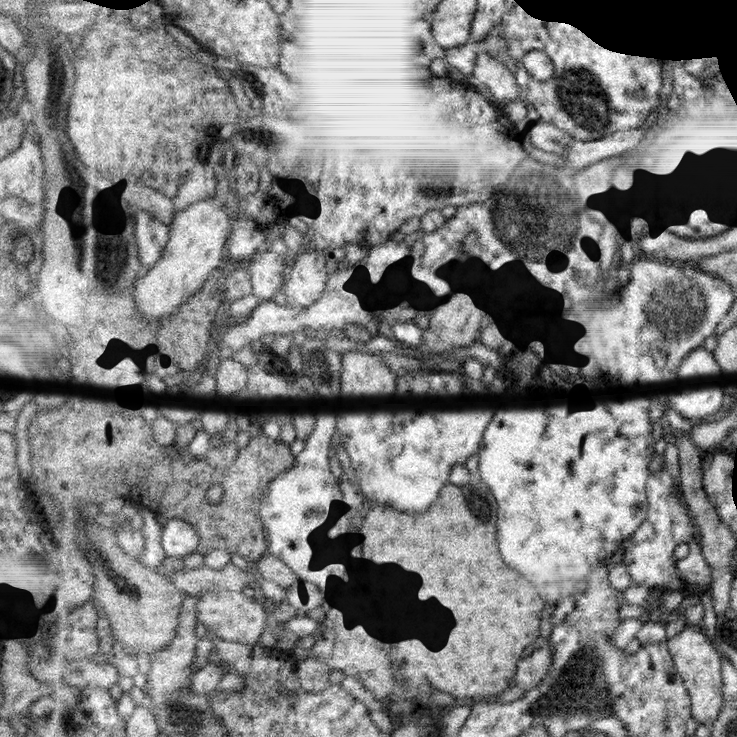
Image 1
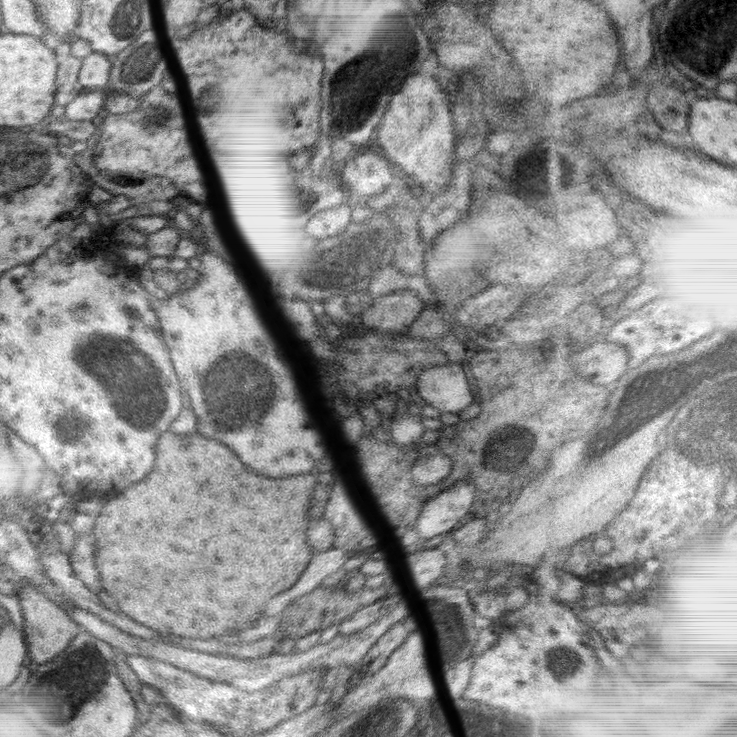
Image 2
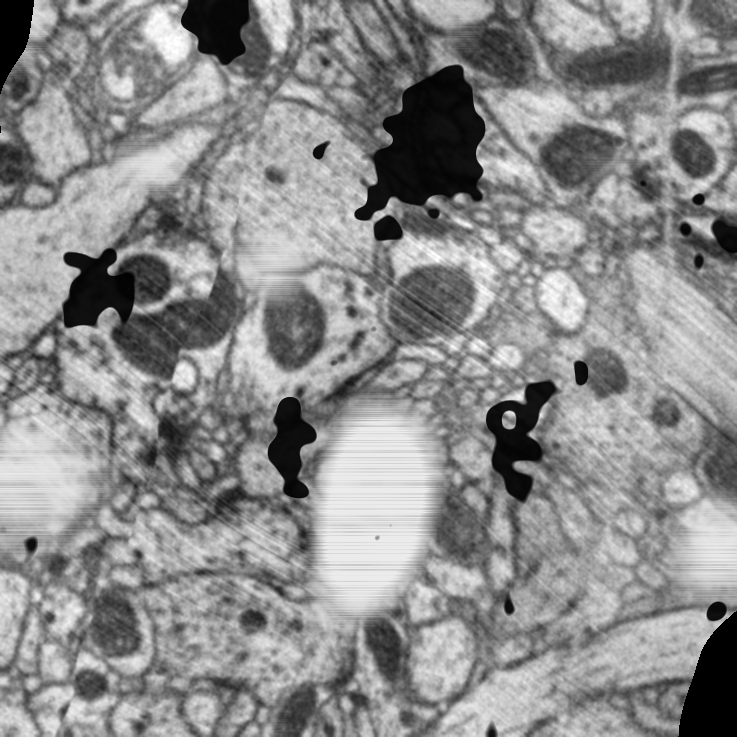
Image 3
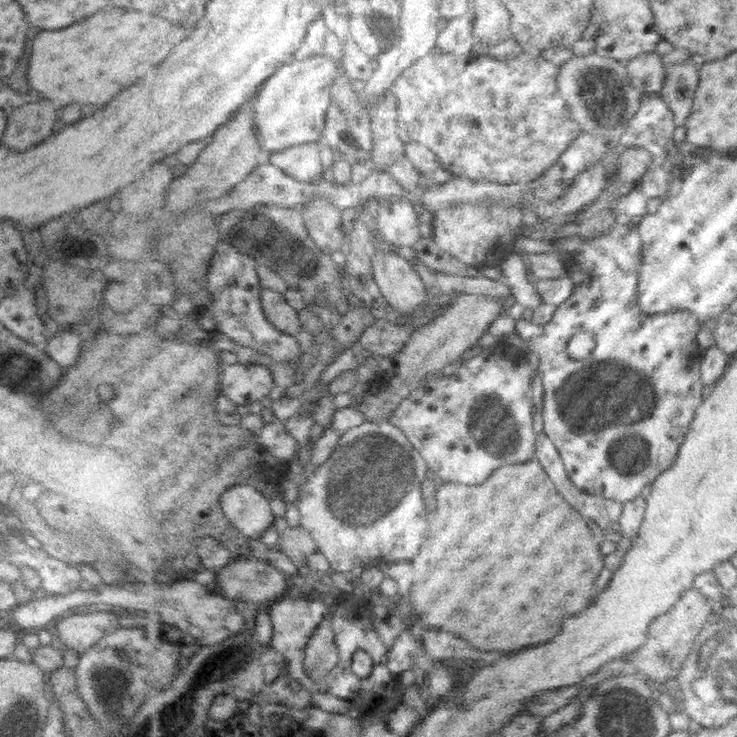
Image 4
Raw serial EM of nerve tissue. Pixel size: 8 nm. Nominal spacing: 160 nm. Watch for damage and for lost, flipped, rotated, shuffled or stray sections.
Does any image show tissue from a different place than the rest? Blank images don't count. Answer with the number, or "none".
none

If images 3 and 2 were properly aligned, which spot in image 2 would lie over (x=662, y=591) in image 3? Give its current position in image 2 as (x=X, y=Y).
(x=649, y=245)

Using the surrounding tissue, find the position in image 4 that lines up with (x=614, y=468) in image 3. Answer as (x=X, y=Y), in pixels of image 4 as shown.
(x=147, y=354)

